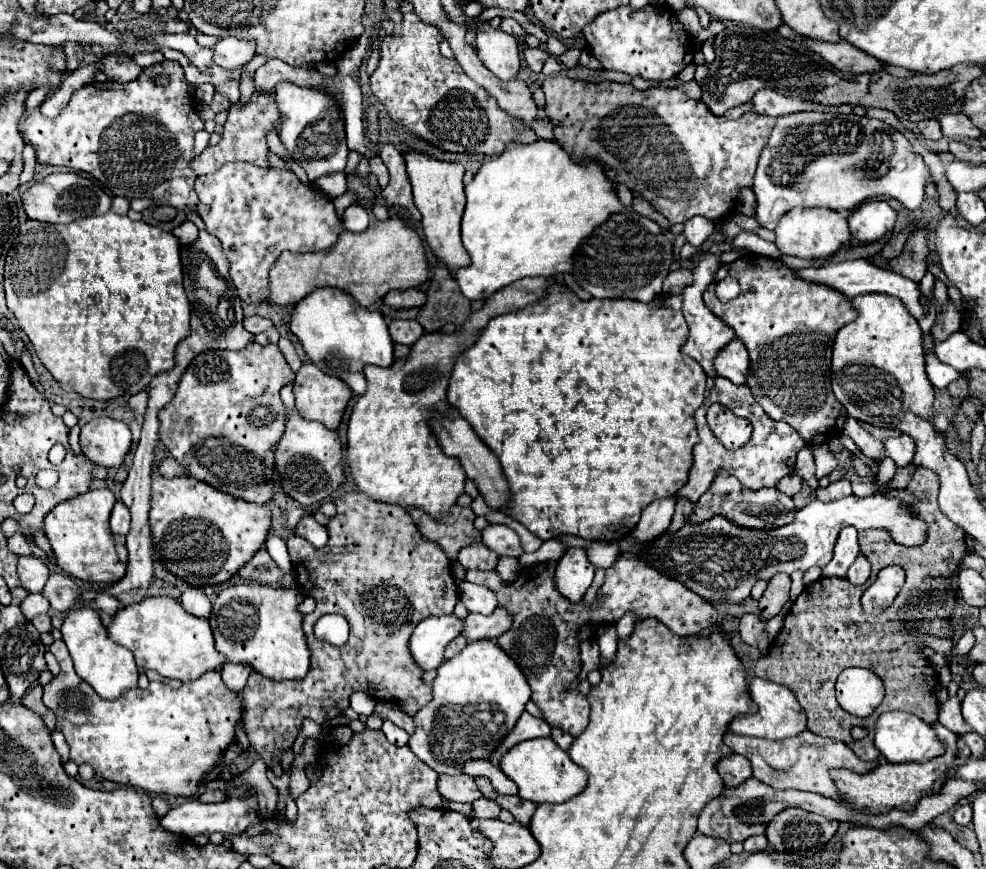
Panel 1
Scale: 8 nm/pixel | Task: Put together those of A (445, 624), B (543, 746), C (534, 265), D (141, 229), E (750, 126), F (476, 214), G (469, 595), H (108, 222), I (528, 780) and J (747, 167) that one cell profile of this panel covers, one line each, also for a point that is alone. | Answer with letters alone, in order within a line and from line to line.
A
B I
C F
D H
E J
G

